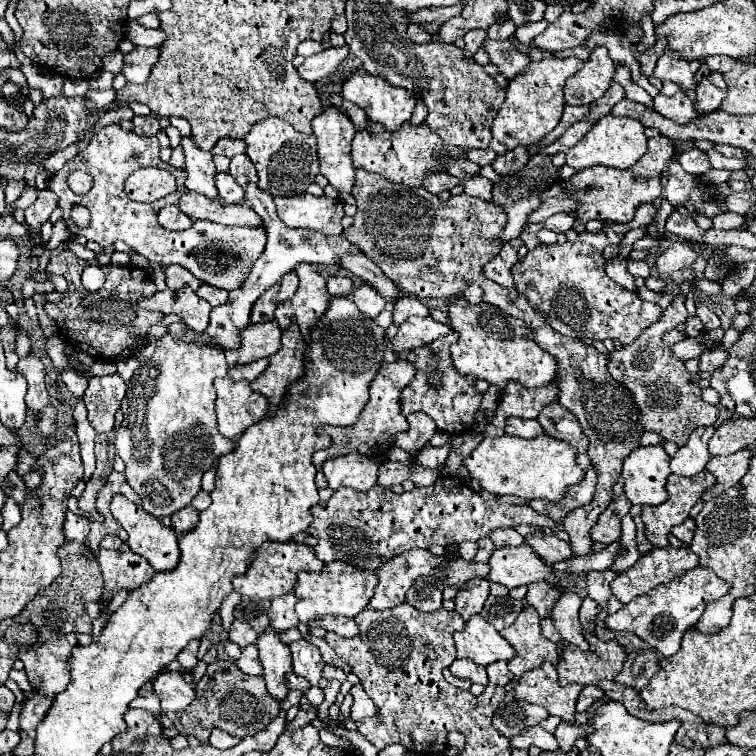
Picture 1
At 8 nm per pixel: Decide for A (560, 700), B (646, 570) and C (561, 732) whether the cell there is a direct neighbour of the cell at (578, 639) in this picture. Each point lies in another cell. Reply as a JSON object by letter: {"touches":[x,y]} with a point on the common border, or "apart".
{"A":"apart","B":"apart","C":"apart"}

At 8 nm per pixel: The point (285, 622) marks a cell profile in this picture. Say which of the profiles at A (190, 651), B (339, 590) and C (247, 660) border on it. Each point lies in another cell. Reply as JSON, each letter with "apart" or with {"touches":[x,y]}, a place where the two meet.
{"A":"apart","B":{"touches":[294,607]},"C":"apart"}

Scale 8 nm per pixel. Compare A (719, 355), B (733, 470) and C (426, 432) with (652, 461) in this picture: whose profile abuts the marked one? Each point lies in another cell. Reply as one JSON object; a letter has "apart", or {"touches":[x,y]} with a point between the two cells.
{"A":"apart","B":"apart","C":"apart"}

